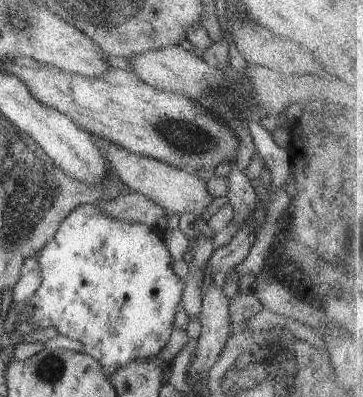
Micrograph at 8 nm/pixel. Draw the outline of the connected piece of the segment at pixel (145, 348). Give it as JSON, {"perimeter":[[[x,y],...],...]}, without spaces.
{"perimeter":[[[96,204],[79,205],[68,214],[67,218],[64,218],[59,223],[56,233],[52,236],[52,241],[49,241],[37,252],[35,260],[39,264],[40,285],[32,294],[30,302],[26,304],[16,318],[20,323],[28,322],[28,324],[32,324],[36,328],[50,328],[52,326],[58,334],[68,336],[72,340],[78,340],[84,346],[84,353],[97,360],[106,372],[111,371],[113,367],[124,366],[127,362],[133,360],[144,361],[150,359],[158,354],[164,344],[168,342],[168,336],[172,332],[174,314],[176,314],[176,308],[178,308],[181,301],[183,282],[172,271],[174,261],[171,259],[165,243],[162,242],[162,238],[158,234],[154,234],[147,225],[115,220],[100,208],[97,208]]]}

